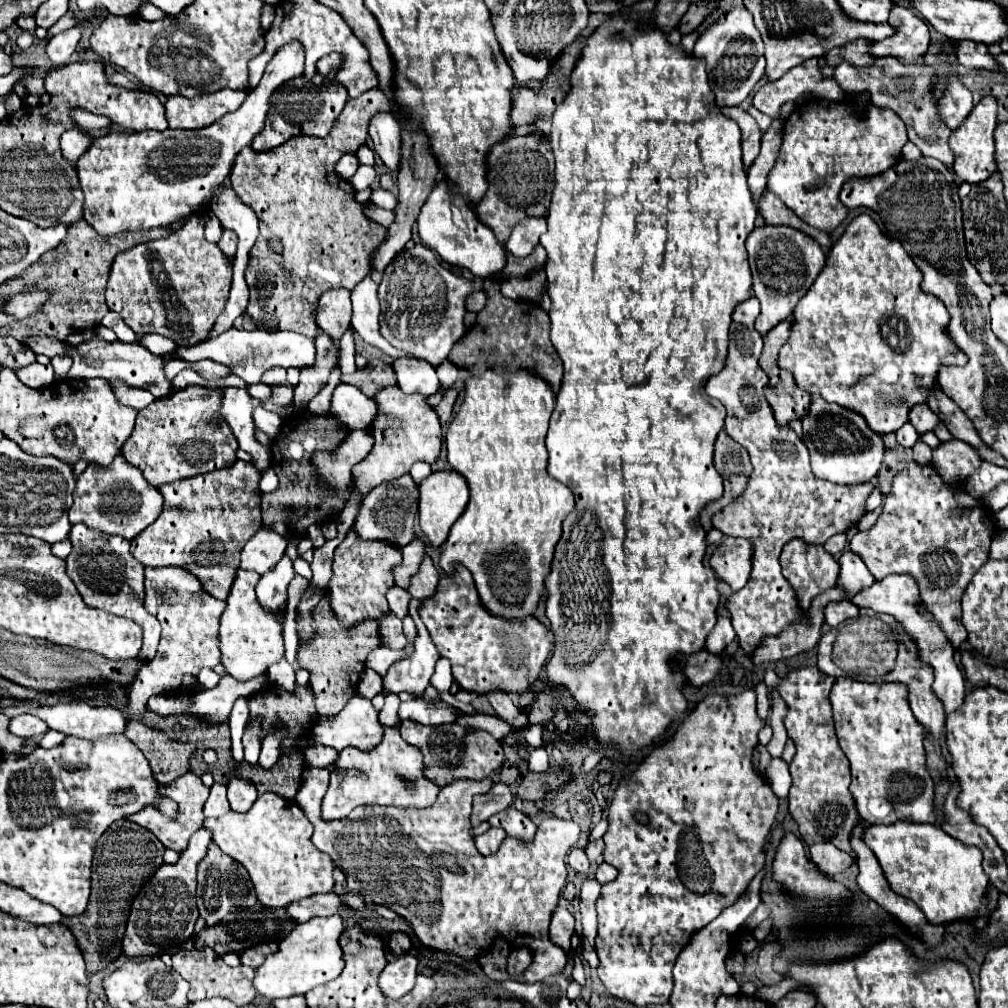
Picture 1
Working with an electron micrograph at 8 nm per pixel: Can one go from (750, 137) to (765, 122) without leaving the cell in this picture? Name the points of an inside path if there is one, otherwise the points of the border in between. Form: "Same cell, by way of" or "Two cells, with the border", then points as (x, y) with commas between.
Two cells, with the border (747, 111), (757, 121), (758, 127), (760, 128), (760, 131), (762, 131), (762, 134)

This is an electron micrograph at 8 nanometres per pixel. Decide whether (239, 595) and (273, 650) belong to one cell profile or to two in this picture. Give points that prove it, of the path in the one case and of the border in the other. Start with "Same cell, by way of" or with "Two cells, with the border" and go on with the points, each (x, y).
Same cell, by way of (266, 645)

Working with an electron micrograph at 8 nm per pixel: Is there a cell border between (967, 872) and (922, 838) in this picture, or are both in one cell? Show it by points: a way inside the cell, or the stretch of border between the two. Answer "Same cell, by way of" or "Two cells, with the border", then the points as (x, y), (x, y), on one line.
Same cell, by way of (951, 849)

